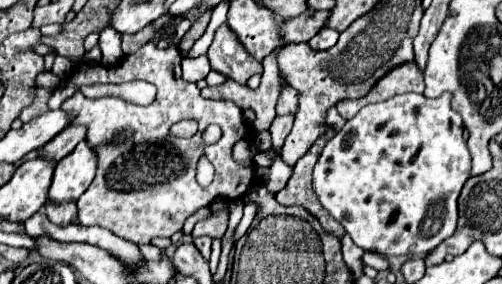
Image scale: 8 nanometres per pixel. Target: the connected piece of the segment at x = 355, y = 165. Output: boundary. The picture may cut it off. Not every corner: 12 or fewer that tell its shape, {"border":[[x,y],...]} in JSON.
{"border":[[450,94],[368,104],[314,166],[356,246],[424,256],[470,176]]}

